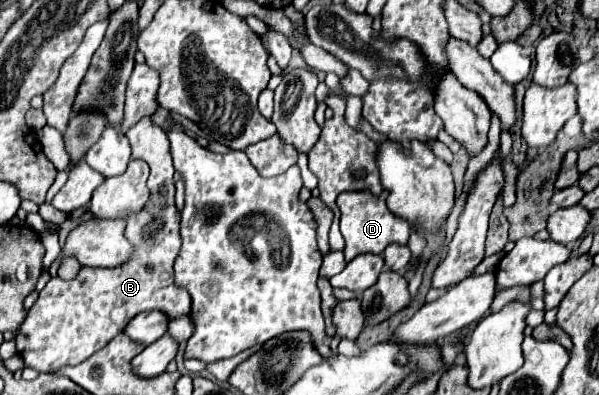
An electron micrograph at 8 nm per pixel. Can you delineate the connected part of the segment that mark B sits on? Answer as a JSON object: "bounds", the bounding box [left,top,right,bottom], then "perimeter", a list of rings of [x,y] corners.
{"bounds":[16,117,190,373],"perimeter":[[[142,117],[136,125],[132,125],[126,131],[126,137],[132,145],[132,157],[142,159],[150,165],[150,177],[148,177],[148,187],[152,191],[152,197],[142,213],[130,215],[126,219],[126,237],[136,247],[136,253],[130,261],[122,263],[120,267],[80,267],[78,275],[70,281],[64,281],[62,277],[54,275],[46,287],[40,291],[38,301],[30,309],[26,321],[22,323],[20,331],[16,333],[16,347],[18,355],[24,359],[24,367],[36,369],[38,373],[52,373],[54,369],[62,369],[66,365],[78,365],[84,359],[88,359],[92,353],[108,345],[110,339],[114,339],[126,323],[136,317],[142,311],[162,311],[166,313],[168,321],[178,319],[182,315],[190,313],[190,295],[184,289],[176,289],[174,285],[174,273],[172,273],[172,263],[178,255],[180,249],[180,213],[174,207],[174,167],[172,167],[172,157],[170,157],[170,145],[166,133],[152,121],[152,117]]]}

